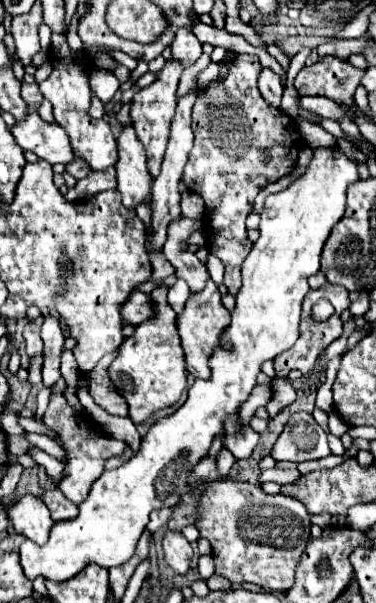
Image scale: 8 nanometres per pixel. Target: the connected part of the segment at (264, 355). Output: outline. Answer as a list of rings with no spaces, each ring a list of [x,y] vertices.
[[[320,147],[314,149],[312,161],[308,163],[306,171],[286,189],[282,189],[276,195],[266,197],[264,211],[260,213],[260,239],[254,243],[250,255],[242,263],[242,289],[236,295],[236,309],[232,311],[232,323],[222,333],[224,341],[232,343],[232,349],[226,351],[218,347],[214,355],[210,357],[212,377],[208,381],[198,379],[190,391],[186,403],[170,417],[160,419],[154,423],[148,431],[148,435],[142,439],[140,451],[134,453],[134,457],[124,463],[122,467],[104,473],[92,487],[88,499],[80,503],[80,515],[72,521],[60,521],[52,525],[50,539],[46,545],[36,545],[30,539],[20,545],[20,565],[24,569],[26,579],[34,581],[36,577],[44,577],[48,581],[60,583],[68,581],[74,575],[78,575],[86,565],[96,563],[104,569],[110,569],[114,565],[126,563],[136,549],[136,543],[140,539],[140,533],[148,525],[148,515],[154,509],[162,507],[174,507],[182,493],[186,491],[186,479],[188,473],[194,469],[194,465],[208,455],[208,447],[214,439],[214,435],[222,435],[224,427],[222,421],[232,415],[242,401],[248,399],[252,387],[256,385],[256,375],[260,373],[260,365],[268,359],[274,359],[284,349],[290,349],[298,339],[298,323],[300,323],[300,307],[304,295],[310,291],[308,287],[308,275],[318,273],[320,269],[320,253],[322,247],[332,231],[332,227],[342,219],[342,213],[346,211],[346,189],[350,183],[358,181],[358,165],[356,159],[346,157],[346,153],[336,147]]]

